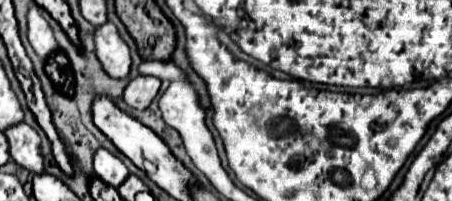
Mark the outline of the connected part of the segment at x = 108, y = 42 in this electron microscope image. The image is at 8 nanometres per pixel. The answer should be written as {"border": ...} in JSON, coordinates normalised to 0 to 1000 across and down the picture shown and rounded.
{"border":[[[235,109],[212,139],[208,159],[208,219],[212,219],[212,279],[248,388],[279,388],[288,358],[288,249],[279,209],[265,189],[257,129],[248,109]]]}

